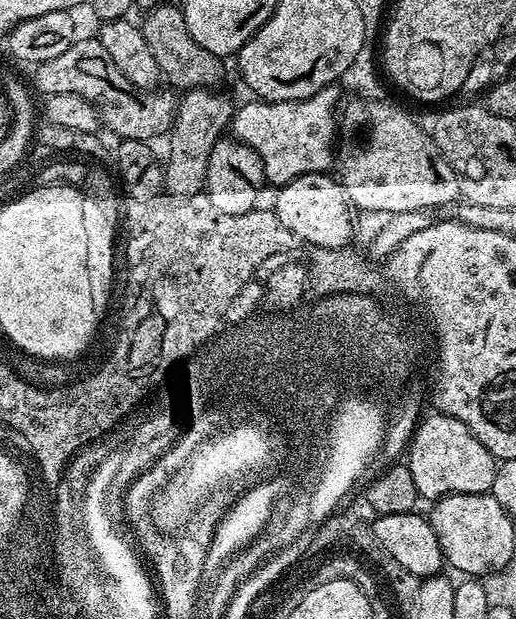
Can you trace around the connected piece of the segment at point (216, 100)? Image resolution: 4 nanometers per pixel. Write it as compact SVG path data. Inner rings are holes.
M187 89L177 98L174 123L168 130L170 158L164 161L164 189L172 198L201 194L206 188L208 159L212 147L227 132L236 108L224 94L214 89Z

